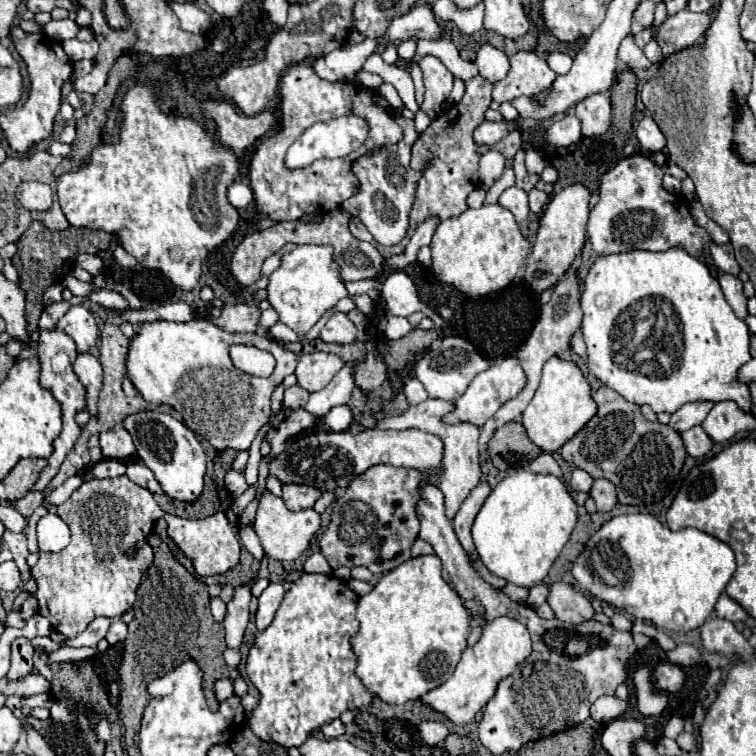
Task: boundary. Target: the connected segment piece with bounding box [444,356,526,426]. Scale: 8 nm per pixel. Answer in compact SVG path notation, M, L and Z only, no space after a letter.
M510 356L510 358L504 358L504 360L498 360L488 370L484 370L482 374L478 374L472 380L472 384L468 386L464 396L454 402L456 408L450 414L446 414L444 422L448 422L448 424L470 422L470 424L482 426L488 418L492 418L498 412L498 408L502 404L506 404L508 400L516 398L520 394L520 390L524 388L524 384L526 384L526 376L524 376L524 370L520 368L520 360L518 358Z

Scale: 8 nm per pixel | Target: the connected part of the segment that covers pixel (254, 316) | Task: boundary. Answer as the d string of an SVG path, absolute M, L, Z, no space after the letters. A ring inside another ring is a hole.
M230 304L222 308L222 314L218 318L214 318L214 324L226 332L258 332L258 316L258 306Z

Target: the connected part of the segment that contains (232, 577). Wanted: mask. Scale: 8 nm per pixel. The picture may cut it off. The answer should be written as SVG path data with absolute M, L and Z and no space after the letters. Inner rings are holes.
M242 547L238 566L232 568L230 572L209 577L197 577L197 574L193 575L208 586L219 584L222 587L228 585L236 588L236 586L242 586L242 584L252 584L252 580L256 580L258 570L260 570L260 562L250 556L250 553Z

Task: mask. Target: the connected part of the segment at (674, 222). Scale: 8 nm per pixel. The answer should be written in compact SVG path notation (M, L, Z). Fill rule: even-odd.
M634 154L620 160L612 170L602 176L600 202L592 208L588 220L588 240L596 254L618 254L630 250L664 252L680 246L690 256L696 256L710 268L710 274L724 272L738 276L740 266L734 258L732 244L714 244L704 228L696 226L688 206L662 186L662 168L644 154ZM710 258L710 262L706 260Z

